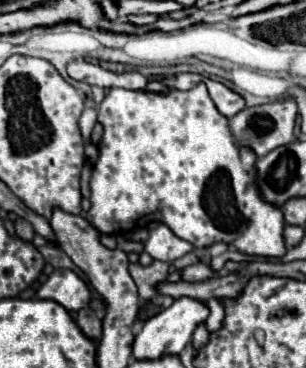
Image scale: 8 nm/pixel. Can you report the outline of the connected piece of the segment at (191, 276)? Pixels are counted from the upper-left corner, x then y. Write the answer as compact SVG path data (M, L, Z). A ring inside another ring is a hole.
M202 262L192 264L192 266L182 270L182 280L184 282L200 282L200 280L206 280L206 278L212 278L212 276L216 276L216 274Z

